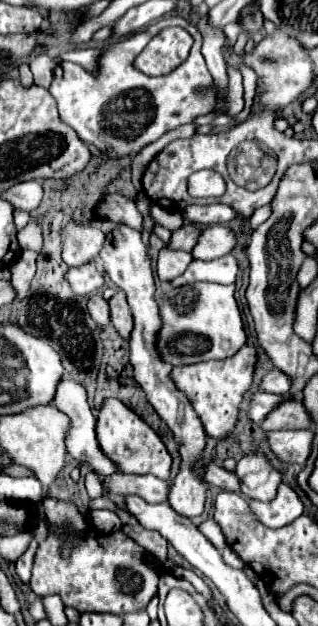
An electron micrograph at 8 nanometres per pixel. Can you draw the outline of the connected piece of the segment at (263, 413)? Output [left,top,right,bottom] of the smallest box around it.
[249,392,293,422]

